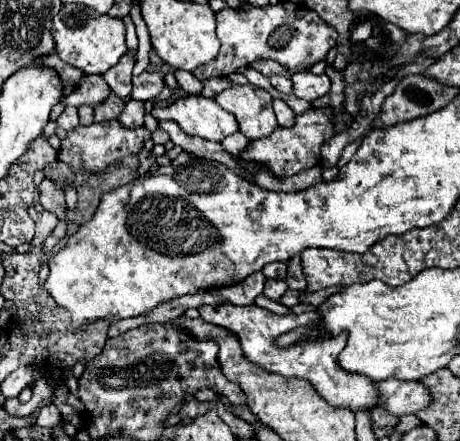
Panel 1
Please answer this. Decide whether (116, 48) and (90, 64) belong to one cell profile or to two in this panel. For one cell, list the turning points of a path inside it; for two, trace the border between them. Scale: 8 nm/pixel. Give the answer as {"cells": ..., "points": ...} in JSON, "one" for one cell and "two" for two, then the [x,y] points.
{"cells":"one","points":[[103,52]]}

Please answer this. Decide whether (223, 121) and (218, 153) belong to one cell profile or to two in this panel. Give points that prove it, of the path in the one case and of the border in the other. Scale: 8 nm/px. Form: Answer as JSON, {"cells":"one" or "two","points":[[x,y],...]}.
{"cells":"two","points":[[158,119],[174,120],[174,123],[177,123],[178,127],[188,135],[221,143]]}

